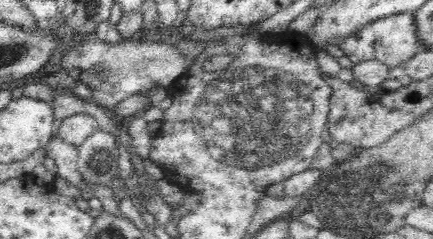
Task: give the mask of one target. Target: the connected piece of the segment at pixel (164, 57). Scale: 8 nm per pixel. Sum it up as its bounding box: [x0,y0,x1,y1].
[62,37,196,131]

